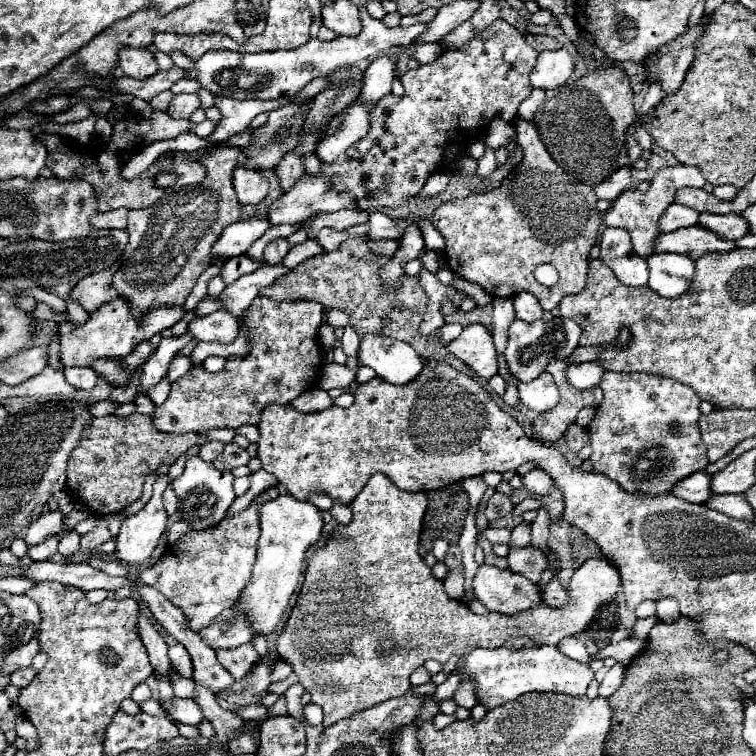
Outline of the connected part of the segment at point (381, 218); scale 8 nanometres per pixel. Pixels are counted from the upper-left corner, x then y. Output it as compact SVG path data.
M371 212L367 220L367 234L365 240L381 240L381 238L393 238L397 240L399 234L405 230L405 224L411 224L415 220L391 220L383 212Z

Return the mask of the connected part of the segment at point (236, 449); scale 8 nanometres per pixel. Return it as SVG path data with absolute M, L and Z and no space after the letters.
M229 442L225 446L225 450L221 452L221 456L217 456L217 460L213 462L219 470L233 470L237 466L245 466L251 460L251 456L247 454L245 448L241 448L235 442Z

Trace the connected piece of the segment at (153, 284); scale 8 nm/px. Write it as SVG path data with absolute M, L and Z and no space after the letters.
M231 142L217 144L209 154L203 154L199 150L191 152L191 160L197 160L205 166L205 182L201 182L201 196L205 200L193 202L193 204L163 204L165 198L157 200L157 204L143 208L143 210L131 210L129 216L129 244L119 260L119 270L113 276L113 286L119 292L127 304L133 308L133 316L141 318L145 312L159 308L159 306L181 306L185 298L189 296L191 288L195 286L197 278L205 272L205 268L211 264L211 248L225 230L225 226L239 220L239 202L233 190L233 168L237 166L239 146L231 146Z

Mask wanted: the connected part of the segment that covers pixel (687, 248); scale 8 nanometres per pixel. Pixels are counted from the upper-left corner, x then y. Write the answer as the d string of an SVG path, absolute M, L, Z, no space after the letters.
M699 224L663 234L655 244L655 252L677 252L689 256L691 260L697 260L707 252L731 252L735 248L733 240L725 240Z

